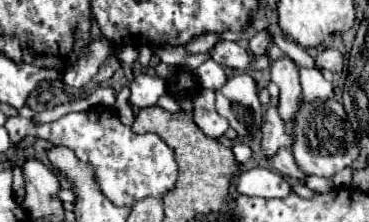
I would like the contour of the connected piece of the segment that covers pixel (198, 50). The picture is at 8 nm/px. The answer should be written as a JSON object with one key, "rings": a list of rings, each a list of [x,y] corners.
{"rings":[[[203,34],[203,36],[193,38],[191,42],[187,42],[185,50],[191,52],[191,54],[207,54],[213,48],[213,44],[217,42],[217,38],[219,38],[219,34],[209,34],[209,36]]]}

